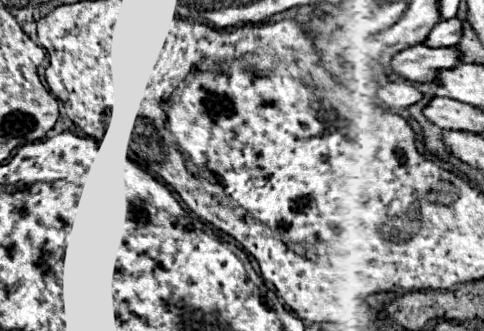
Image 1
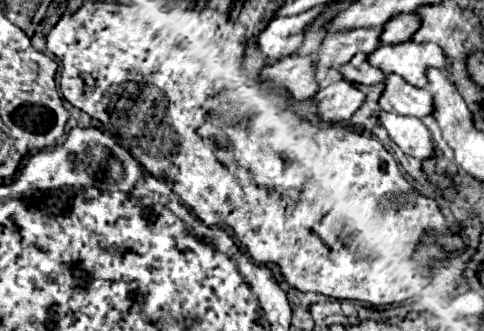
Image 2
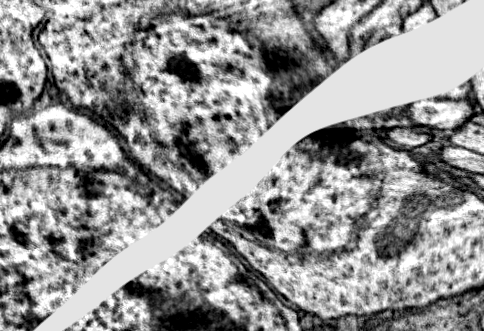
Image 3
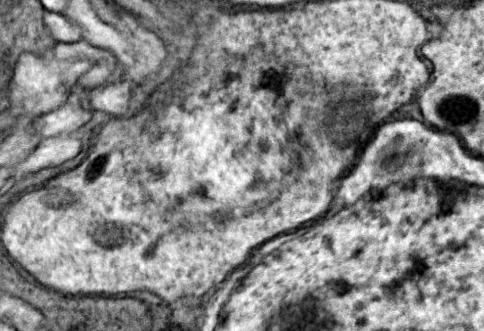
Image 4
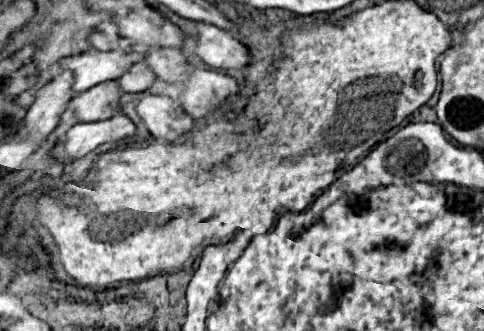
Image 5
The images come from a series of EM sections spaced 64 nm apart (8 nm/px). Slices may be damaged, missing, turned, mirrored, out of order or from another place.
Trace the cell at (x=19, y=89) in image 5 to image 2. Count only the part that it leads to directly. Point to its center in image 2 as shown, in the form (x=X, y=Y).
(x=483, y=70)

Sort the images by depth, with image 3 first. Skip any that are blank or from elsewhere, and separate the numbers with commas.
3, 1, 4, 2, 5

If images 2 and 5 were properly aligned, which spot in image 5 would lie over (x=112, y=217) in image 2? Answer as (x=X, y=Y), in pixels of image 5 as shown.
(x=400, y=211)

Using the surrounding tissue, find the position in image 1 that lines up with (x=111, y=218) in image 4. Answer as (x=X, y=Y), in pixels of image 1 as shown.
(x=385, y=215)

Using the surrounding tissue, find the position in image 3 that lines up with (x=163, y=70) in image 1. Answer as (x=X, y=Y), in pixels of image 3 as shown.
(x=124, y=24)

